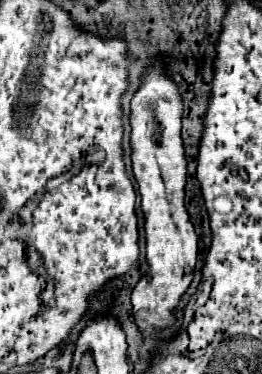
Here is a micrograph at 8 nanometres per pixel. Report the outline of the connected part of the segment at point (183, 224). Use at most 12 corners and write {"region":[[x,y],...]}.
{"region":[[158,70],[132,98],[148,274],[140,332],[176,322],[198,238],[184,208],[182,100]]}

